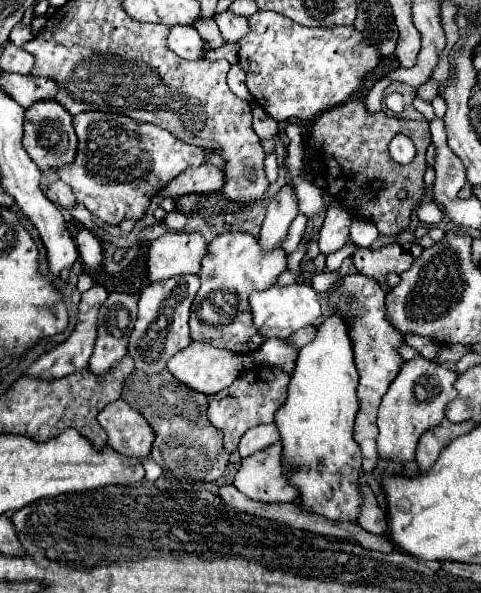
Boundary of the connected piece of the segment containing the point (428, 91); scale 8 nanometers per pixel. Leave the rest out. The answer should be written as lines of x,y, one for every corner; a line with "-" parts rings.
428,77
428,81
418,87
418,97
422,97
424,101
432,101
436,95
438,95
438,81

